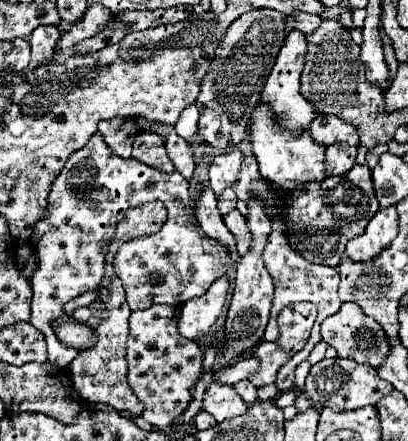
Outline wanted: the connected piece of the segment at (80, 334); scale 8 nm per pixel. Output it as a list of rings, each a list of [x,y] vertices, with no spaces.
[[[74,319],[68,321],[68,325],[60,325],[60,329],[56,329],[56,333],[60,333],[60,341],[64,341],[66,345],[76,345],[76,349],[88,349],[96,341],[92,337],[92,331]]]

